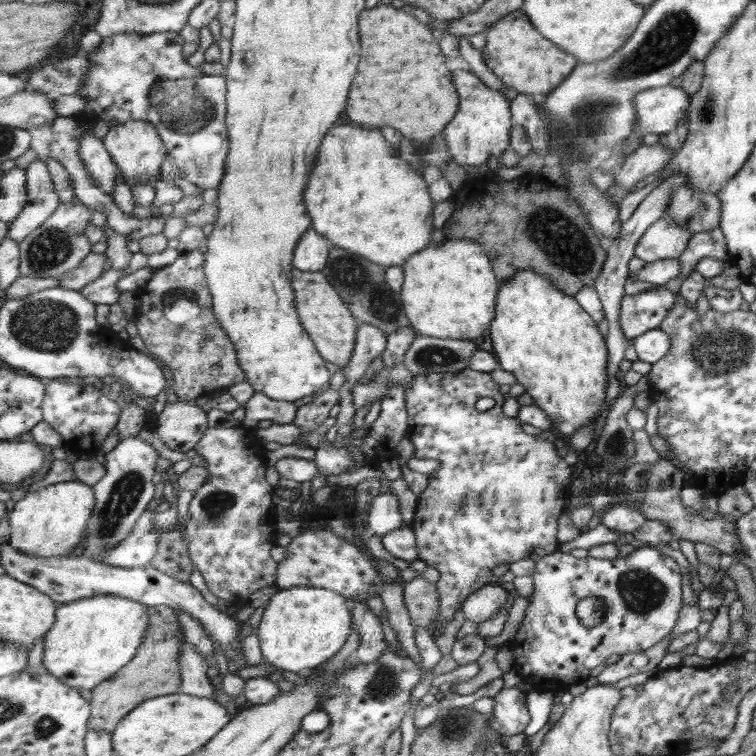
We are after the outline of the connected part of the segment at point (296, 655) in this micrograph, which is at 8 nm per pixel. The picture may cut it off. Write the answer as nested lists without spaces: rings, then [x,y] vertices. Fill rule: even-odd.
[[[290,587],[279,589],[269,603],[257,628],[262,656],[283,670],[305,673],[330,660],[344,646],[353,629],[353,614],[347,598],[332,589]]]

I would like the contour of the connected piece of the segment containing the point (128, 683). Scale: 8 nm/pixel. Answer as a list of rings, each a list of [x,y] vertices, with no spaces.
[[[168,605],[148,607],[151,626],[140,652],[128,666],[124,667],[114,679],[107,680],[93,692],[92,730],[114,733],[120,722],[139,707],[159,696],[168,696],[179,692],[182,686],[182,650],[186,641],[186,631],[179,620],[178,612]]]

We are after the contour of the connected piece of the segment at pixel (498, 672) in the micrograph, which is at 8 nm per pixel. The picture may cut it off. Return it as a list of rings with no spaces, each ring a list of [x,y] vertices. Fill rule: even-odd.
[[[488,646],[487,649],[484,650],[484,654],[477,660],[478,666],[480,667],[478,674],[476,674],[474,678],[470,678],[468,682],[453,684],[451,690],[460,695],[469,695],[494,679],[502,677],[504,672],[494,660],[498,649],[500,649],[500,646]]]

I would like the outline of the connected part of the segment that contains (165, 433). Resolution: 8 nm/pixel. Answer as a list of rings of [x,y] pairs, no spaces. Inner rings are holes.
[[[200,403],[167,404],[157,419],[158,436],[170,449],[178,452],[192,450],[207,432],[207,413]]]

